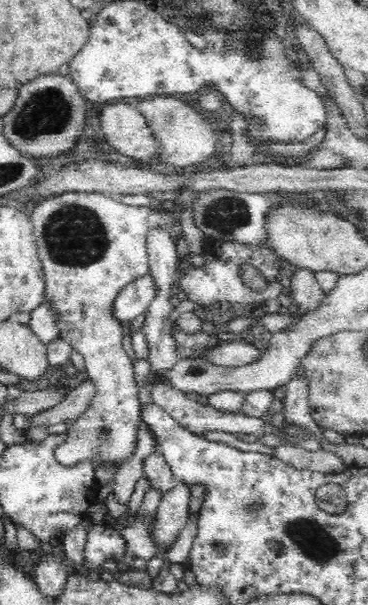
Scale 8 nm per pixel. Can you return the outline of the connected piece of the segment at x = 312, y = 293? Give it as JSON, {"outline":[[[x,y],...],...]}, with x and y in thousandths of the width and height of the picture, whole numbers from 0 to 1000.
{"outline":[[[799,441],[777,450],[774,463],[788,471],[796,498],[818,514],[856,514],[872,509],[889,486],[853,460],[853,450],[840,445]]]}

